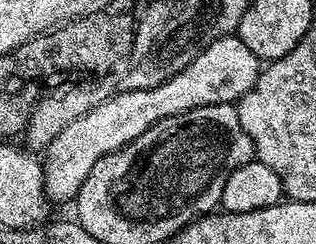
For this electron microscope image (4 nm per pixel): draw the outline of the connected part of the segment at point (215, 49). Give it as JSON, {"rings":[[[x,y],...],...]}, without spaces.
{"rings":[[[226,34],[213,40],[199,55],[172,79],[156,88],[144,91],[118,92],[111,99],[102,101],[85,115],[69,118],[62,133],[43,152],[44,192],[53,204],[75,200],[82,189],[82,181],[90,177],[90,169],[106,153],[134,141],[150,125],[190,109],[219,103],[235,104],[243,97],[260,76],[261,60],[256,58],[235,34]]]}

